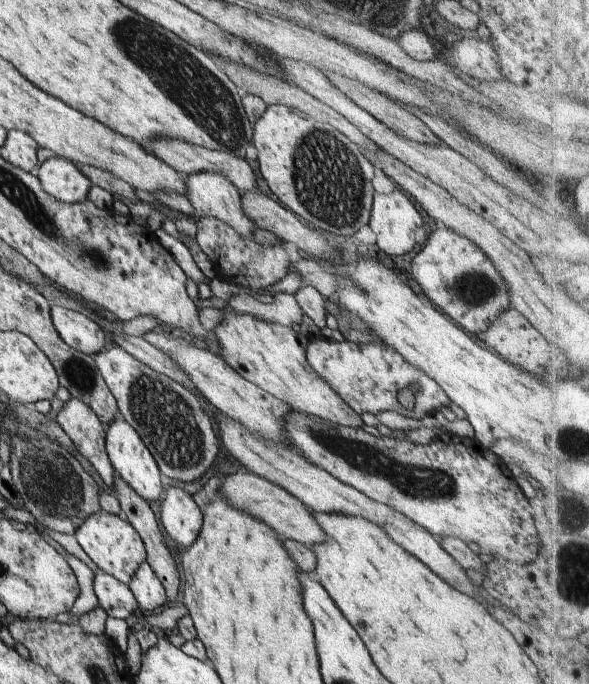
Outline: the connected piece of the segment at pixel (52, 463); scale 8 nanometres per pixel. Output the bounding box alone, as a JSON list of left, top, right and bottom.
[9,435,103,534]

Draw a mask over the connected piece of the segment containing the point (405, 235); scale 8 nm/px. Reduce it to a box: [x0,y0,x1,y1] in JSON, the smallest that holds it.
[369,188,423,256]

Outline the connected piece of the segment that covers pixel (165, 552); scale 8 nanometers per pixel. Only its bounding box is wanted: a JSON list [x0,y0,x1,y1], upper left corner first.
[113,472,180,602]

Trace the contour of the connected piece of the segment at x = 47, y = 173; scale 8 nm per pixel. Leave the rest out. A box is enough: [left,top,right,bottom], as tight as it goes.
[35,157,92,203]

